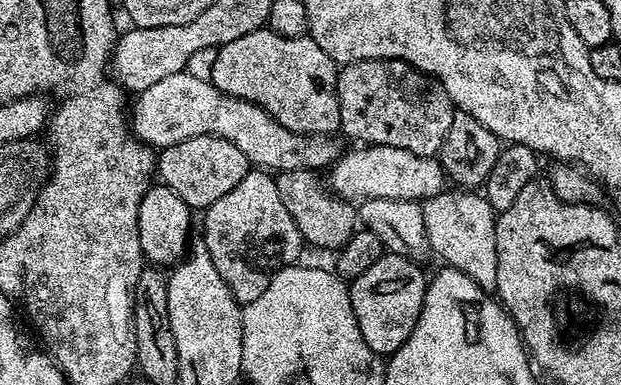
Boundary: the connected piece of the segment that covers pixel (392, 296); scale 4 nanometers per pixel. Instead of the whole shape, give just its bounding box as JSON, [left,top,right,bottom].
[349,253,427,357]

